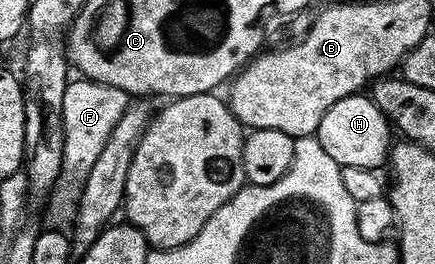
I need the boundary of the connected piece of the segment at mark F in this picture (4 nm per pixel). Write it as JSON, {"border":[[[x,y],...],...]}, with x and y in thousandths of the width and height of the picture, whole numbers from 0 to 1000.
{"border":[[[163,303],[147,345],[143,409],[143,462],[152,500],[149,606],[159,621],[163,610],[170,625],[189,625],[186,633],[221,617],[221,587],[239,572],[239,542],[248,542],[248,511],[257,511],[257,481],[276,466],[276,436],[285,436],[301,379],[301,356],[276,345],[276,330],[257,330],[228,307]]]}

